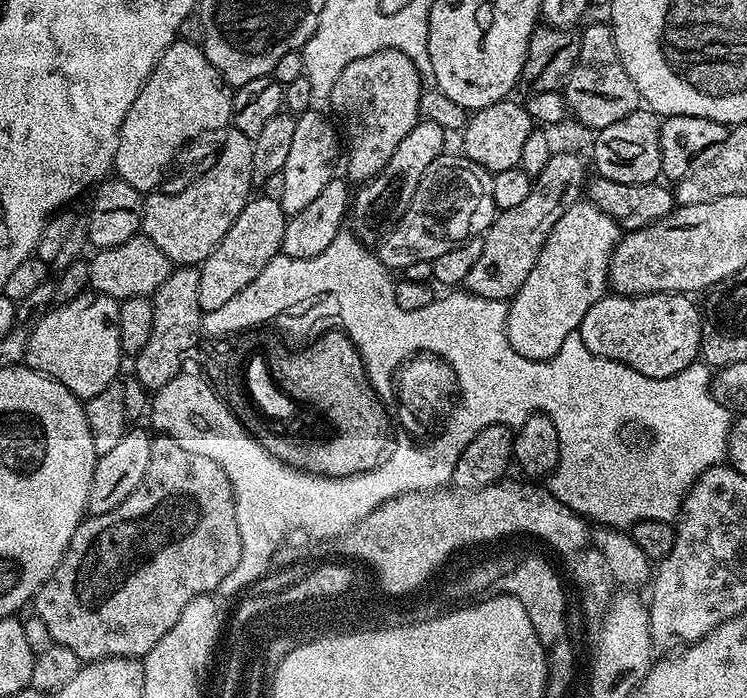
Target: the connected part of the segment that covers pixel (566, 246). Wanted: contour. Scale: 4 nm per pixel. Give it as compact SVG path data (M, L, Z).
M578 202L554 222L534 270L522 282L522 290L508 304L510 346L527 360L548 360L562 350L562 342L577 331L586 310L609 291L608 267L622 229L598 206Z

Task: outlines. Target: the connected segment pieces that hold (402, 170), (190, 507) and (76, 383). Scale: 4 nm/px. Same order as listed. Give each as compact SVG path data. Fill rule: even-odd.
M421 119L402 138L398 150L394 150L390 162L382 166L382 170L372 180L359 185L360 193L350 200L350 231L361 244L365 246L379 245L380 241L392 231L393 226L400 221L402 214L410 206L414 198L414 190L418 190L418 182L422 182L422 174L426 174L429 166L442 155L445 155L444 140L446 134L442 126Z
M156 434L150 446L150 466L134 494L106 514L81 520L54 574L36 591L34 615L46 622L52 643L66 646L81 662L143 658L178 622L186 602L219 589L222 578L238 566L238 558L242 558L242 534L238 534L234 490L226 470L178 446L174 438Z
M86 291L65 304L57 303L28 336L28 349L23 363L54 378L81 400L87 402L106 386L117 383L120 372L120 339L118 338L118 310L120 301L101 292Z

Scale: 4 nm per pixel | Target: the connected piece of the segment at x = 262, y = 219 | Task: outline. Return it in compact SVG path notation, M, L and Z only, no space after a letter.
M263 194L249 199L242 214L238 214L238 218L234 218L234 226L230 226L230 230L226 230L226 238L222 238L222 242L218 242L218 246L214 246L214 250L207 253L204 263L199 265L198 302L201 313L219 310L223 304L230 302L230 298L234 298L234 294L242 294L242 290L246 290L246 286L250 286L250 282L254 282L254 278L258 278L258 274L262 274L262 270L266 270L266 262L281 255L282 234L287 225L288 217L284 215L279 201L274 201Z

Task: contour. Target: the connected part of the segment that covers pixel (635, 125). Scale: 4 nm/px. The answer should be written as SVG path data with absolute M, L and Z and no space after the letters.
M647 107L618 118L610 126L595 133L596 145L592 148L595 171L607 180L627 184L651 184L661 175L660 170L660 121L661 117Z

